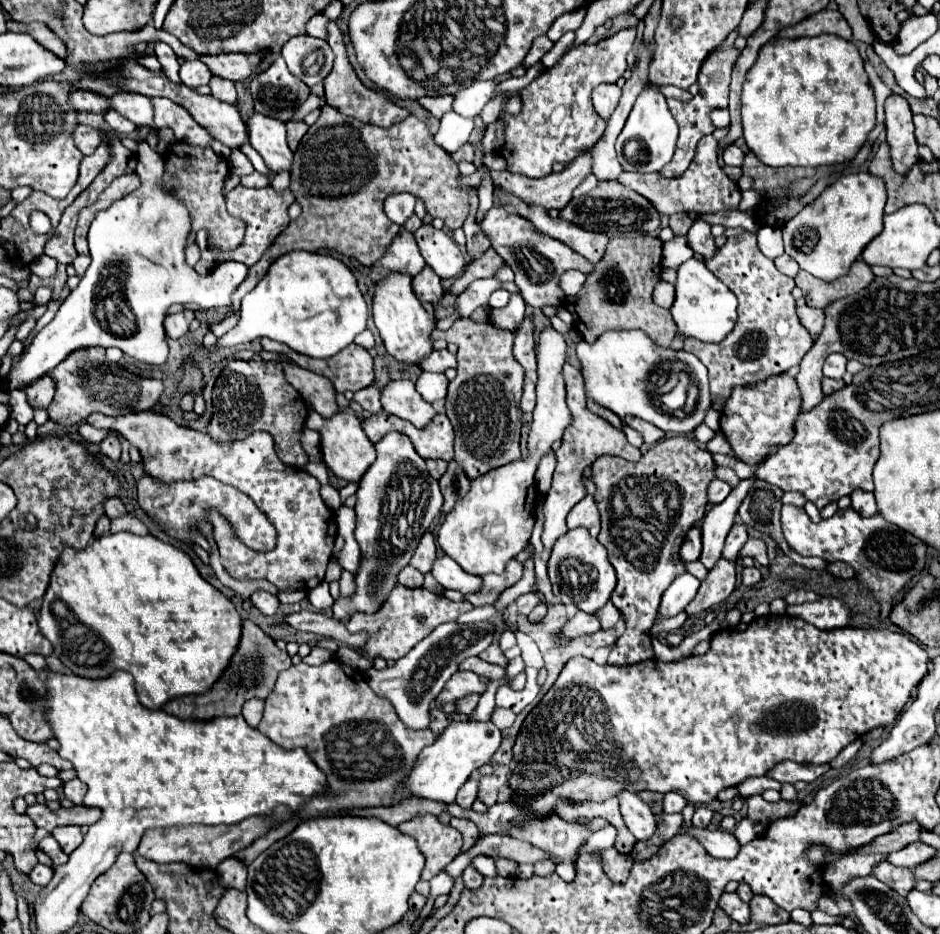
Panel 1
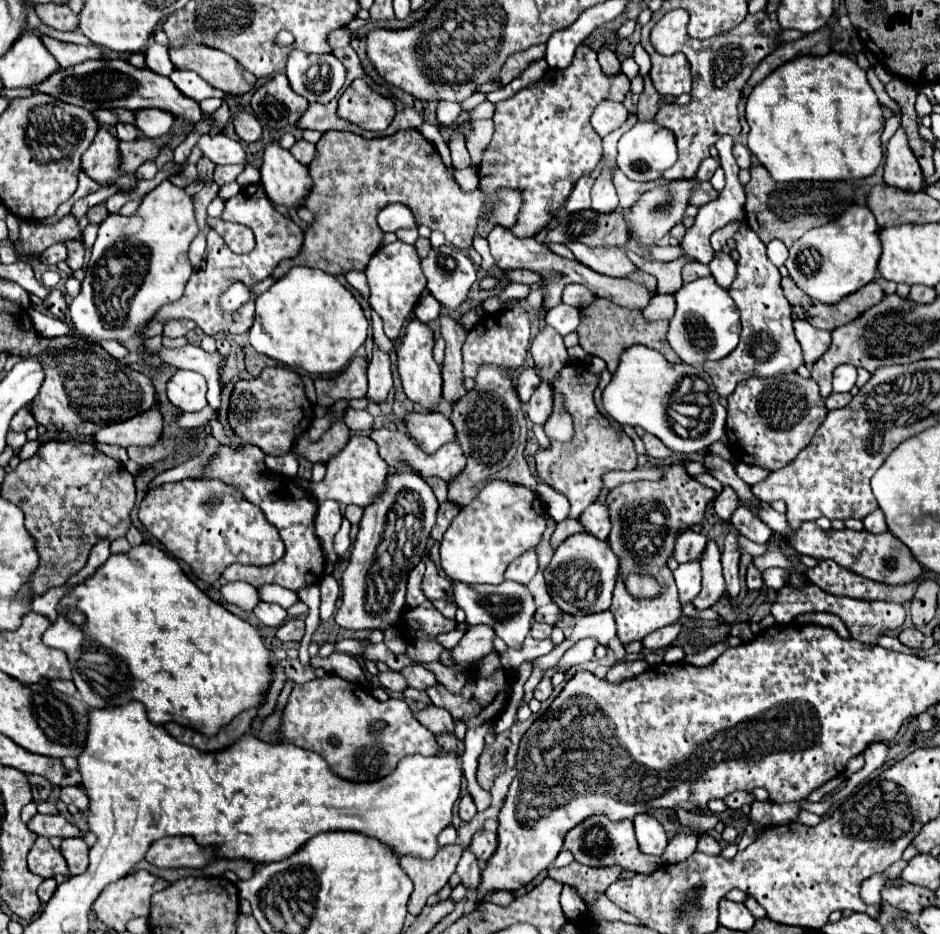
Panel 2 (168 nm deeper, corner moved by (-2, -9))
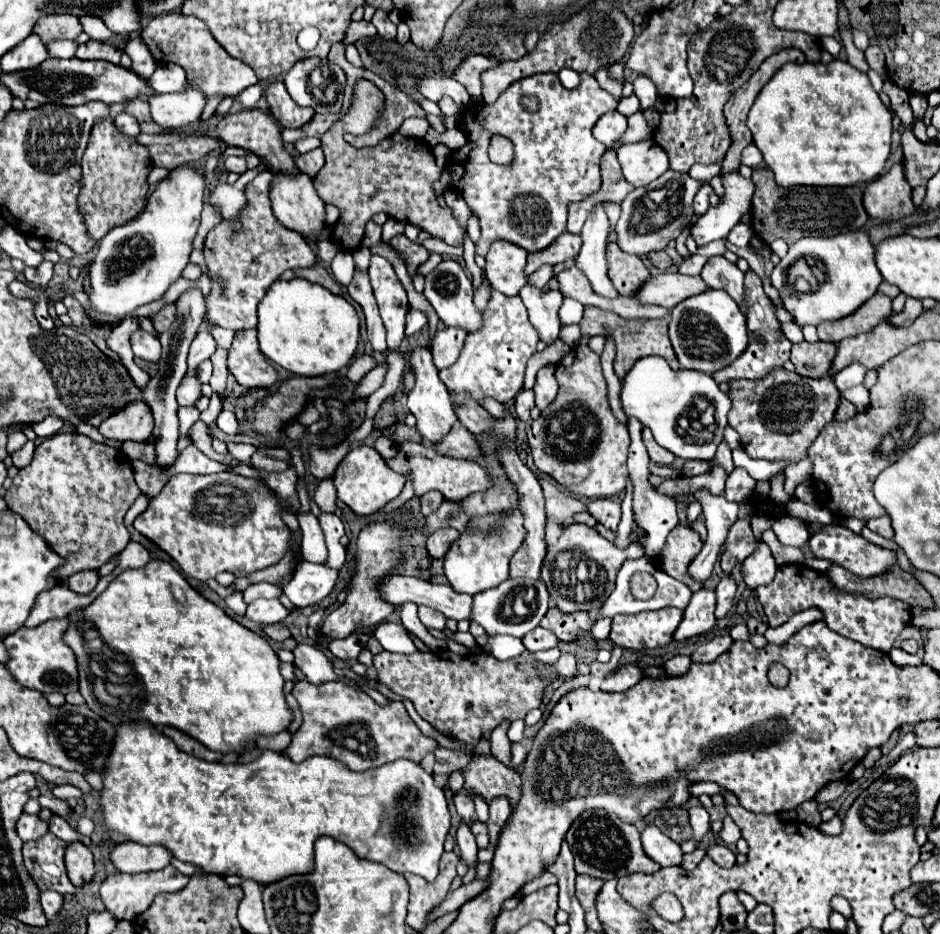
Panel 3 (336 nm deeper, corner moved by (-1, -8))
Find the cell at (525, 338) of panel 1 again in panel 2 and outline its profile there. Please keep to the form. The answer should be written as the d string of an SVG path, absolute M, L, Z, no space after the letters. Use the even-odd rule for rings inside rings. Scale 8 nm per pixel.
M521 369L521 375L517 377L517 395L519 395L519 399L521 399L523 405L529 401L529 397L537 389L539 381L541 379L535 375L533 369Z

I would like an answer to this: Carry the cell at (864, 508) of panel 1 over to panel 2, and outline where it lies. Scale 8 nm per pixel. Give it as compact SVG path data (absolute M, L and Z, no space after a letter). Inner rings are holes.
M881 509L869 513L869 515L863 519L863 523L865 523L865 531L869 531L869 533L885 533L885 531L887 531L885 515L883 515Z

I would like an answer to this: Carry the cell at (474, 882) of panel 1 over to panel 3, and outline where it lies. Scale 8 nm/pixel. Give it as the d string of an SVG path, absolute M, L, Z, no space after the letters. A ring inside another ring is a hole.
M466 822L460 824L458 828L458 834L456 834L456 844L460 848L460 856L462 856L462 862L466 866L476 866L478 864L478 846L476 846L476 840L470 832L470 826Z

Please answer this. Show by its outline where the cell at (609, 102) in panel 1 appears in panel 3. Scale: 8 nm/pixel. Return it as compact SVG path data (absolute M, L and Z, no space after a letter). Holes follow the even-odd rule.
M618 110L608 112L600 116L600 120L594 124L594 138L600 140L606 148L614 144L626 130L626 116L622 116Z

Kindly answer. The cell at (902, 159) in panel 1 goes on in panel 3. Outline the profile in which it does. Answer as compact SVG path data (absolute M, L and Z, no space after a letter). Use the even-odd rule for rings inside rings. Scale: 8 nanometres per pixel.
M900 162L866 186L864 208L878 220L898 220L914 212L912 188L904 178L904 166Z

